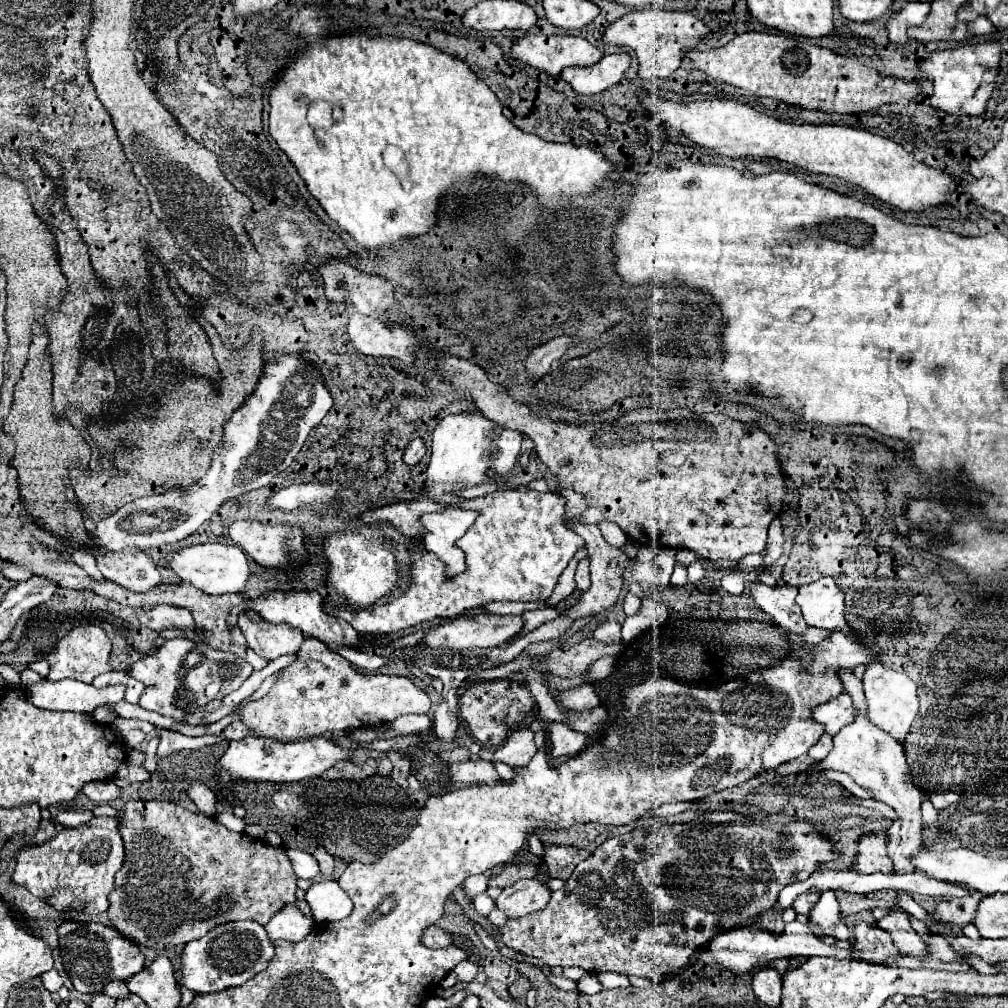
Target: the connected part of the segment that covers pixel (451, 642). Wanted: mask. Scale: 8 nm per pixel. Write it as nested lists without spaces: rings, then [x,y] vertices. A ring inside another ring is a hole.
[[[470,615],[470,617],[458,617],[454,621],[446,621],[440,625],[434,625],[428,629],[424,639],[420,643],[430,645],[432,649],[448,647],[448,649],[476,649],[476,647],[498,647],[506,641],[510,641],[522,627],[520,615]]]

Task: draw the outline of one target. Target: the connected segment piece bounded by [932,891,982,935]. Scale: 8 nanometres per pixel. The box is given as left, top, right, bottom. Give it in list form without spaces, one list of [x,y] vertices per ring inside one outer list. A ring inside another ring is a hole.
[[[972,891],[970,897],[962,897],[962,899],[944,897],[936,905],[936,913],[932,915],[932,919],[950,925],[950,931],[960,935],[962,927],[968,925],[974,919],[974,913],[976,913],[976,907],[978,907],[980,899],[982,899],[982,895],[976,893],[976,891]]]

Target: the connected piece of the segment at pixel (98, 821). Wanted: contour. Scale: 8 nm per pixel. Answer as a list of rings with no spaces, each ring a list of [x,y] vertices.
[[[94,817],[76,829],[62,829],[54,839],[42,845],[24,845],[16,859],[12,881],[26,887],[32,895],[58,911],[76,909],[98,915],[109,907],[108,895],[114,887],[114,875],[124,863],[124,841],[118,819]]]

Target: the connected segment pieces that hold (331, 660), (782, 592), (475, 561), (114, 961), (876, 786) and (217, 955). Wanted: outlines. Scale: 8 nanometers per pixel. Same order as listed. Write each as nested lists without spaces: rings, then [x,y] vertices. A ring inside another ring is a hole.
[[[306,639],[296,655],[296,661],[278,671],[278,679],[272,689],[256,701],[250,701],[244,707],[234,707],[234,715],[240,723],[250,729],[254,737],[268,737],[276,741],[294,741],[302,737],[324,735],[326,731],[342,731],[342,729],[372,729],[384,723],[394,721],[404,713],[430,713],[432,699],[430,695],[412,683],[412,679],[402,675],[372,675],[356,671],[344,657],[326,647],[316,639]]]
[[[754,583],[752,585],[752,595],[754,601],[760,609],[772,615],[772,619],[788,633],[794,637],[804,637],[808,623],[804,617],[800,617],[800,607],[796,605],[796,587],[768,587],[764,583]]]
[[[532,489],[494,491],[472,501],[460,501],[460,507],[474,509],[480,513],[480,517],[458,541],[458,547],[466,553],[468,571],[454,579],[446,579],[444,565],[438,561],[438,557],[422,549],[422,529],[418,519],[428,511],[438,511],[440,505],[420,497],[370,509],[360,515],[362,521],[390,521],[404,535],[416,539],[412,585],[402,597],[388,605],[372,605],[368,609],[334,609],[332,605],[324,605],[324,611],[346,619],[358,633],[388,635],[404,631],[422,621],[434,621],[436,617],[456,617],[458,613],[484,607],[492,601],[546,601],[552,595],[568,561],[578,549],[584,547],[584,539],[562,523],[564,505],[566,499],[562,495]]]
[[[64,921],[58,929],[58,941],[62,951],[62,961],[66,967],[68,977],[74,983],[74,989],[80,993],[98,993],[104,989],[108,981],[114,979],[130,979],[134,973],[142,971],[144,955],[140,953],[138,945],[112,929],[110,925],[102,923],[76,923]]]
[[[840,671],[838,677],[844,687],[844,693],[848,693],[852,697],[852,703],[856,705],[856,719],[850,723],[850,727],[840,729],[834,735],[834,749],[822,761],[822,767],[848,773],[860,787],[870,791],[876,801],[882,801],[882,803],[890,805],[892,809],[896,809],[898,819],[906,831],[908,825],[912,827],[914,821],[920,823],[918,811],[920,811],[920,803],[922,803],[922,793],[908,781],[908,765],[906,765],[904,749],[896,739],[892,739],[890,733],[876,729],[876,725],[872,725],[872,721],[868,721],[868,707],[864,701],[862,681],[856,679],[852,671]]]
[[[234,921],[214,927],[204,937],[186,943],[182,951],[182,983],[194,993],[216,993],[246,983],[268,967],[274,945],[262,925],[254,921]]]

